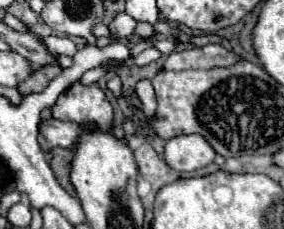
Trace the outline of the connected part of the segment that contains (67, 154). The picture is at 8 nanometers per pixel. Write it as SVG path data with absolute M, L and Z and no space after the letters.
M55 148L55 150L53 150L51 168L53 168L53 172L55 172L57 182L59 182L67 192L71 192L71 196L75 196L75 188L73 188L73 184L71 184L71 180L69 180L71 160L73 160L73 150L61 150L61 148Z

